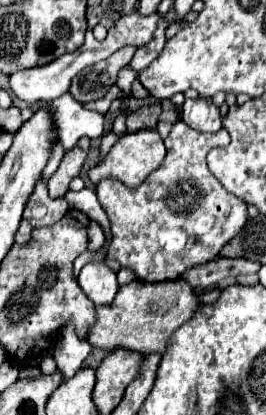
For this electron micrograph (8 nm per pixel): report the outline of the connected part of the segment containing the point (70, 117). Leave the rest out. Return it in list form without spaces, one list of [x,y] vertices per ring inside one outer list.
[[[62,94],[56,102],[50,102],[54,112],[54,124],[58,126],[58,138],[66,150],[70,150],[78,138],[100,138],[104,134],[104,116],[86,110],[70,94]]]

